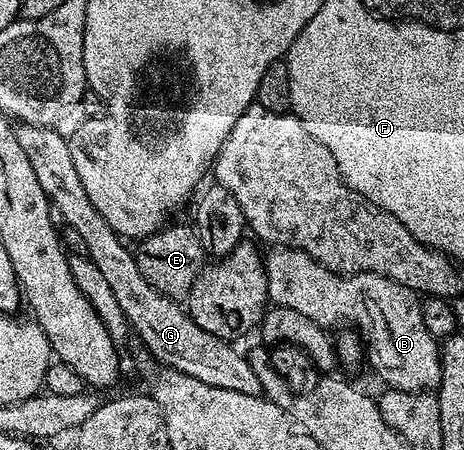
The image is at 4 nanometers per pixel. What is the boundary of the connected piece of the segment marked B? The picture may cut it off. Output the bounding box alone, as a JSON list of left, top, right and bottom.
[264,247,442,393]

